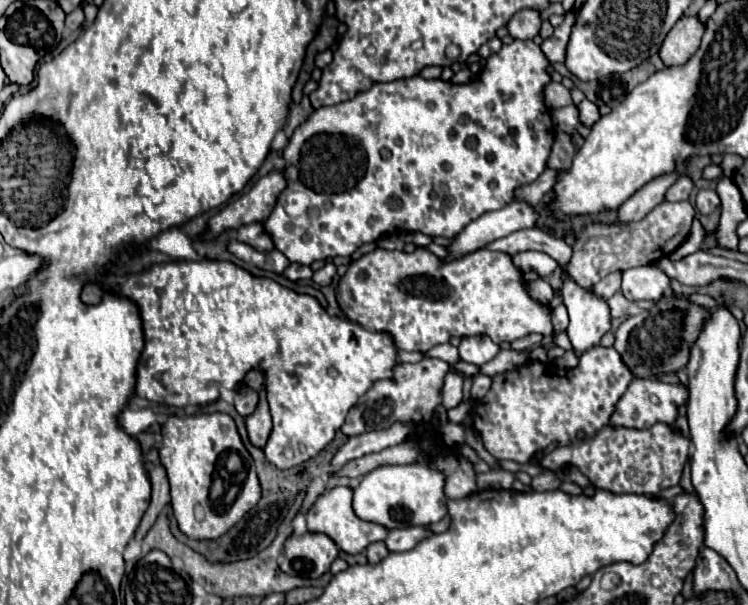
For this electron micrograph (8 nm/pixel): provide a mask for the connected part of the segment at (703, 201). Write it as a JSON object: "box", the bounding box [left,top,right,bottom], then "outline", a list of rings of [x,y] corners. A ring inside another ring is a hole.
{"box":[697,188,721,214],"outline":[[[707,188],[707,190],[699,190],[697,192],[697,210],[701,214],[709,214],[709,212],[713,212],[719,206],[721,206],[721,200],[719,200],[715,190]]]}

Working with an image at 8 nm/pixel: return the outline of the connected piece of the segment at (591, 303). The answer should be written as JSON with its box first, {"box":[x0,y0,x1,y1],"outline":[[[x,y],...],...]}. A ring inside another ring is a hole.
{"box":[563,276,611,352],"outline":[[[569,276],[563,278],[563,302],[569,310],[569,326],[567,336],[575,348],[575,352],[585,352],[591,346],[599,344],[601,336],[611,330],[609,306],[601,296],[593,296],[591,290],[573,284]]]}

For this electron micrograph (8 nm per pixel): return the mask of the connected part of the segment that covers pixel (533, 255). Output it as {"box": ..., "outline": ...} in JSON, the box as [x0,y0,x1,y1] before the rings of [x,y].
{"box":[513,250,557,278],"outline":[[[533,250],[515,254],[513,262],[515,262],[515,266],[519,270],[525,270],[525,272],[535,270],[535,272],[539,272],[541,278],[547,278],[557,268],[557,262],[551,256],[547,256],[545,252],[533,252]]]}

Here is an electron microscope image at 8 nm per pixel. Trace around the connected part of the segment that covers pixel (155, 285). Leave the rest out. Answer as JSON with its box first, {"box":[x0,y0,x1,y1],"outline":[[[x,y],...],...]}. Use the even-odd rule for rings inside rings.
{"box":[115,260,399,470],"outline":[[[201,260],[201,262],[169,262],[169,264],[157,264],[153,268],[149,268],[143,274],[131,274],[127,276],[127,280],[121,286],[115,286],[115,292],[119,292],[121,296],[131,298],[141,312],[141,320],[143,320],[143,332],[145,332],[145,348],[141,352],[139,364],[137,364],[137,384],[135,384],[135,394],[141,398],[147,398],[151,402],[157,404],[169,404],[169,406],[189,406],[189,404],[209,404],[215,402],[221,396],[221,388],[225,390],[235,390],[237,384],[243,380],[243,376],[249,370],[259,370],[265,374],[265,396],[267,396],[267,404],[269,404],[269,412],[273,416],[273,432],[263,448],[265,458],[275,464],[281,470],[293,468],[305,460],[309,460],[311,456],[319,454],[335,436],[335,432],[343,426],[345,416],[349,412],[349,408],[377,382],[383,378],[393,376],[393,368],[397,366],[399,358],[397,358],[397,346],[393,344],[393,336],[385,336],[385,332],[373,332],[357,322],[347,320],[345,316],[331,316],[327,314],[327,310],[319,304],[317,298],[309,296],[309,294],[297,294],[295,290],[289,290],[281,284],[277,284],[271,278],[259,278],[253,276],[251,272],[235,266],[233,262],[221,262],[221,260]]]}

